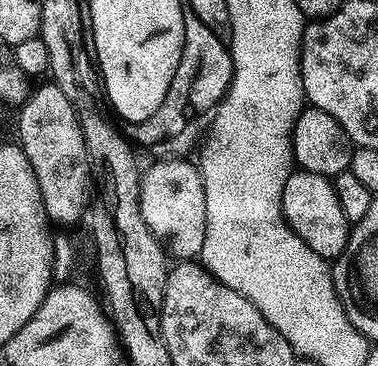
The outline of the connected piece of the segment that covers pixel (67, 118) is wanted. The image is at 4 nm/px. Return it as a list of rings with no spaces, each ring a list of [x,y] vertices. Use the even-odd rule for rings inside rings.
[[[54,82],[37,85],[30,91],[19,111],[19,139],[24,154],[39,182],[45,212],[52,223],[71,224],[85,212],[87,186],[91,171],[83,144],[77,112]]]

